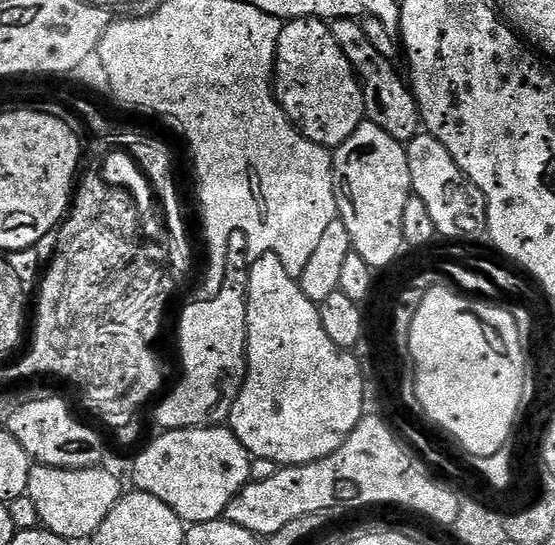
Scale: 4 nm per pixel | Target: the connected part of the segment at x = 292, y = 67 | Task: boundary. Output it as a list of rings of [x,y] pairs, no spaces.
[[[290,20],[280,29],[278,50],[276,51],[276,70],[274,73],[276,100],[288,115],[288,120],[310,142],[329,150],[340,147],[360,124],[365,123],[364,95],[356,71],[350,66],[346,54],[334,42],[331,27],[322,20]]]

